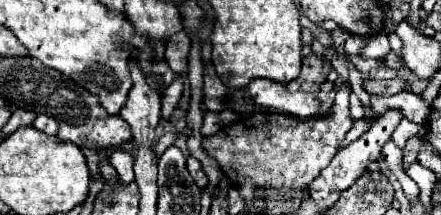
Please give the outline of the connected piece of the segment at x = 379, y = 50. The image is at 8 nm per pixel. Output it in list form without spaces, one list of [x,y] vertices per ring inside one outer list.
[[[379,33],[379,35],[373,35],[367,45],[359,51],[359,57],[365,57],[365,59],[377,59],[377,57],[383,57],[385,53],[389,53],[391,47],[389,47],[389,39],[387,35]]]

